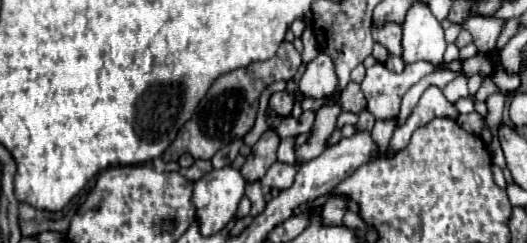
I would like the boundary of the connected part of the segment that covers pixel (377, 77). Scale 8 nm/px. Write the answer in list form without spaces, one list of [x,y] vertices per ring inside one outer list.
[[[413,62],[407,64],[401,74],[387,70],[383,64],[367,68],[367,76],[361,82],[361,90],[367,98],[367,110],[377,120],[389,120],[399,114],[403,94],[417,84],[423,76],[443,70],[443,64],[431,62]]]

